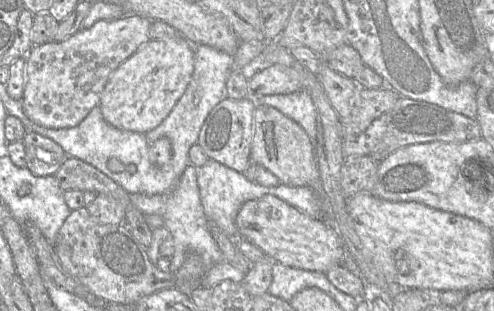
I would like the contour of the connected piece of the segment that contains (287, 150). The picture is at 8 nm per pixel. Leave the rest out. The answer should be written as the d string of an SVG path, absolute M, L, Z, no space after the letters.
M256 105L250 159L273 173L280 183L288 186L310 186L319 183L315 147L304 130L277 109Z

